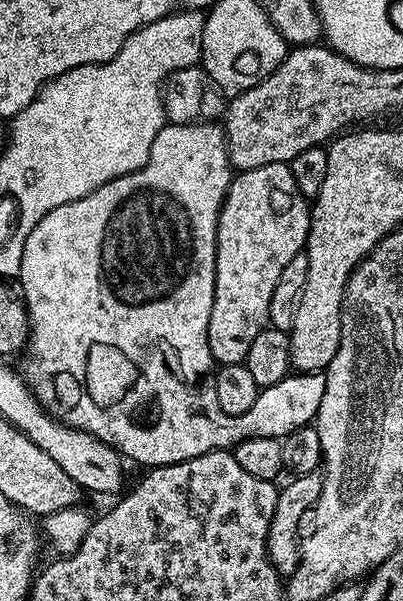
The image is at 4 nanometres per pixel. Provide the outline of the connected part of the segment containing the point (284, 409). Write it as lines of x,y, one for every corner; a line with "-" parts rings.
168,123
162,131
158,131
154,147
150,147
148,162
141,169
122,175
118,179
110,179
110,183
102,183
102,187
90,191
90,195
74,203
54,207
54,211
50,211
50,215
42,218
34,227
34,231
30,231
24,244
18,284
24,294
24,301
28,304
28,362
25,363
24,369
22,368
25,385
32,390
38,403
55,421
61,421
71,429
81,429
94,435
125,458
133,457
138,464
144,465
143,467
182,463
212,449
231,450
247,437
283,439
294,431
309,428
315,422
318,407
322,407
322,395
326,395
326,379
323,372
293,372
284,377
282,383
274,383
274,387
261,389
260,397
254,399
254,407
250,407
250,411
246,411
246,415
241,417
226,415
226,411
222,411
218,403
218,395
214,395
214,362
208,342
208,328
210,307
214,307
216,228
220,208
224,196
228,194
228,184
232,182
233,176
234,170
228,160
228,143
223,124

